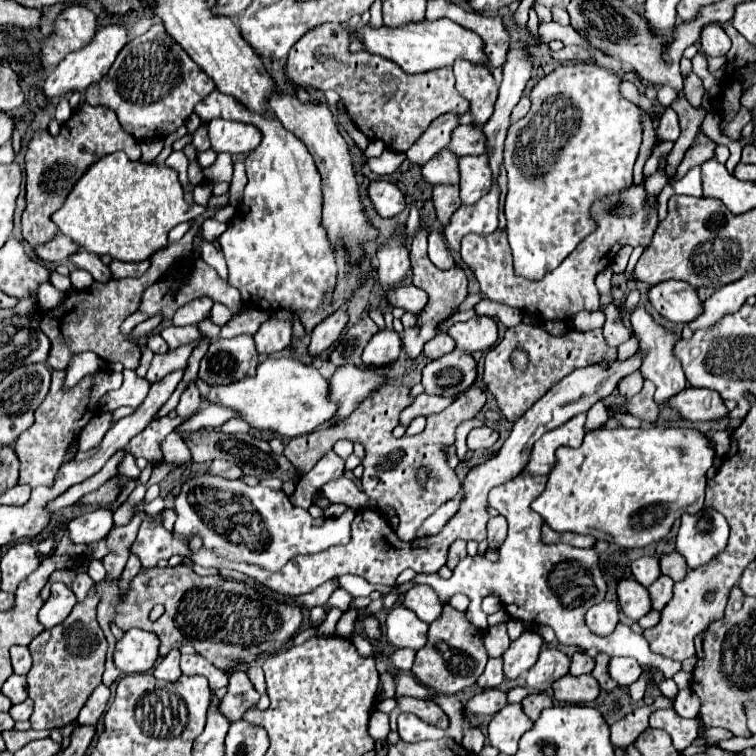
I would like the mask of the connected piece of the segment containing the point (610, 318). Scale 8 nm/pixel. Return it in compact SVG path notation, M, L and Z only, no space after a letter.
M606 305L604 313L606 313L604 337L608 341L608 347L618 347L632 336L631 331L624 327L622 321L618 319L618 307L616 305Z

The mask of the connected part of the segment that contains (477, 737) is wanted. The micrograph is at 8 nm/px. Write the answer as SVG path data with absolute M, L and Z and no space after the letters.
M466 715L464 721L462 746L471 753L478 755L484 747L485 737L480 730L469 726L469 718Z

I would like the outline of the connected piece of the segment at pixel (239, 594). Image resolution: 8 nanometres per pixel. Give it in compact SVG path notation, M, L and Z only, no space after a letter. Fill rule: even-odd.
M188 565L164 569L142 567L140 573L130 581L122 601L116 607L112 607L112 593L120 593L116 579L98 581L96 593L100 595L98 623L109 645L102 675L102 683L107 687L121 675L113 661L116 639L110 631L110 621L114 621L122 631L138 627L156 633L160 639L160 655L180 649L182 645L192 645L204 659L220 669L232 667L236 663L248 663L256 657L268 657L286 649L302 623L298 605L284 605L268 599L252 583L238 583L220 575L200 577ZM156 603L162 603L166 611L160 619L150 621L150 611Z

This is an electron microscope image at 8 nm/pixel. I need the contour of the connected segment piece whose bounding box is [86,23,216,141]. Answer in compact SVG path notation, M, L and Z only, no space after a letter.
M162 23L152 25L144 35L134 37L118 53L112 69L100 83L88 87L86 103L112 109L126 133L142 139L160 139L176 131L192 115L196 103L216 89L214 81L168 37Z

